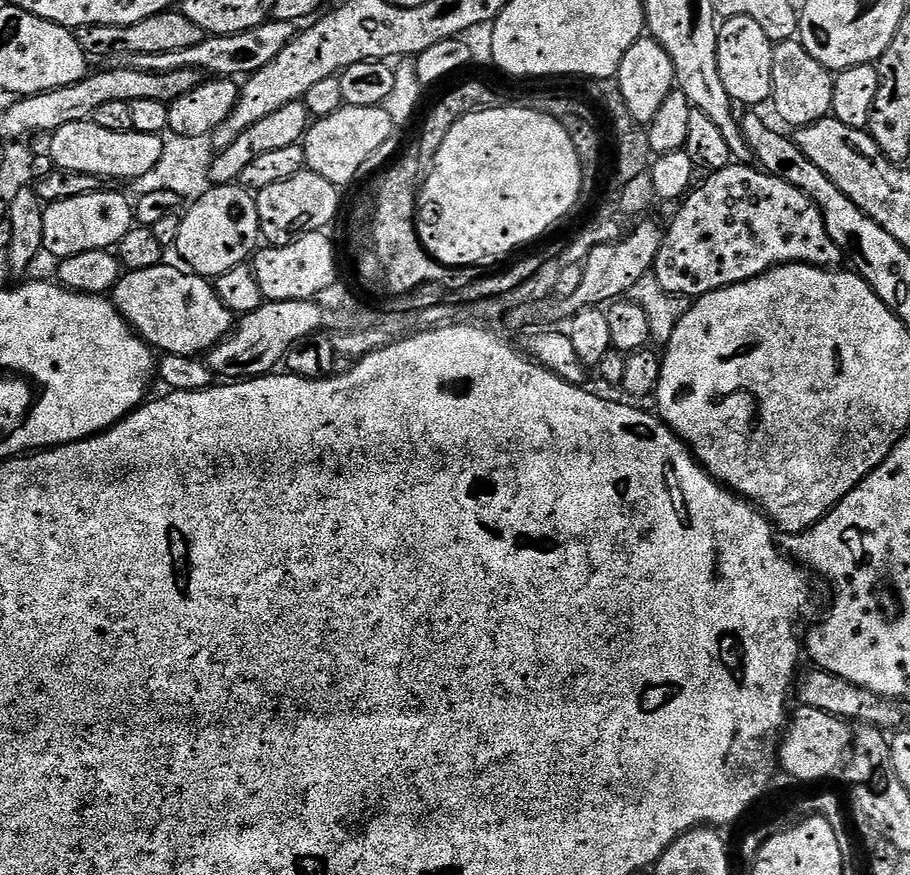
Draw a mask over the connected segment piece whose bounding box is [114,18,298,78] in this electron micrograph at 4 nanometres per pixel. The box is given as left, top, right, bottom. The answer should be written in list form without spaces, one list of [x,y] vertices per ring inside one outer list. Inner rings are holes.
[[[269,18],[264,23],[250,30],[242,30],[238,34],[205,35],[202,42],[194,46],[186,46],[185,49],[170,50],[160,54],[122,52],[115,57],[114,64],[117,68],[137,68],[143,72],[180,72],[183,68],[194,68],[216,78],[244,78],[262,70],[262,66],[266,66],[278,54],[282,54],[282,50],[296,37],[297,31],[297,25],[291,20]]]

